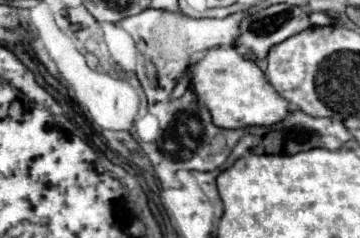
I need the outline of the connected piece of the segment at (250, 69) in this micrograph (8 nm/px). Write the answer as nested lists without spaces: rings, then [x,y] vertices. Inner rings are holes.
[[[219,46],[207,52],[207,56],[191,64],[191,90],[199,102],[211,112],[213,124],[219,128],[247,128],[247,126],[273,126],[281,122],[289,108],[287,102],[265,80],[259,66],[245,60],[233,46]]]

